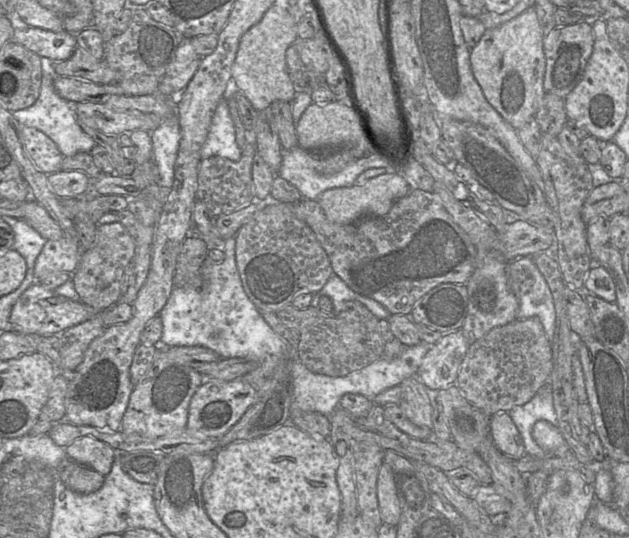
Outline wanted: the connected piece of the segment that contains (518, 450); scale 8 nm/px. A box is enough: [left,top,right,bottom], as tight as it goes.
[489,412,525,459]

